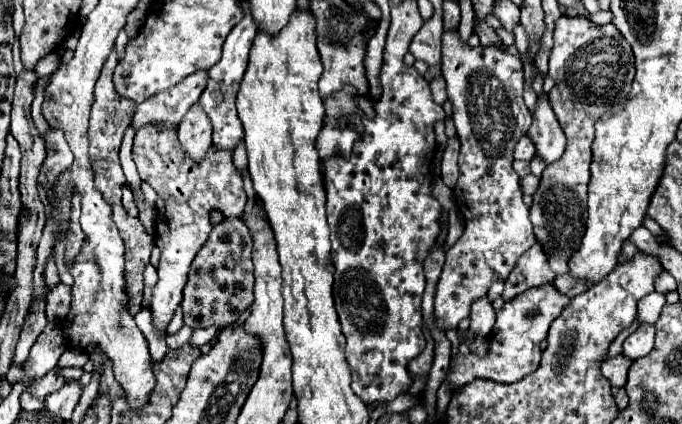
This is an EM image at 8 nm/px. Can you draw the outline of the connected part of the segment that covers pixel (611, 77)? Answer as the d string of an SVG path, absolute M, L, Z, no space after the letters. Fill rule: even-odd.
M562 14L554 26L554 46L550 52L548 76L556 82L548 94L550 104L556 112L558 122L568 138L566 152L554 164L548 164L538 190L534 192L534 202L530 206L530 220L534 224L536 240L546 252L550 270L554 274L566 274L570 256L578 250L584 236L586 218L586 192L590 178L592 152L590 144L594 140L596 120L614 106L614 102L624 100L630 92L634 80L634 56L632 46L620 36L614 24L598 26L582 16Z

